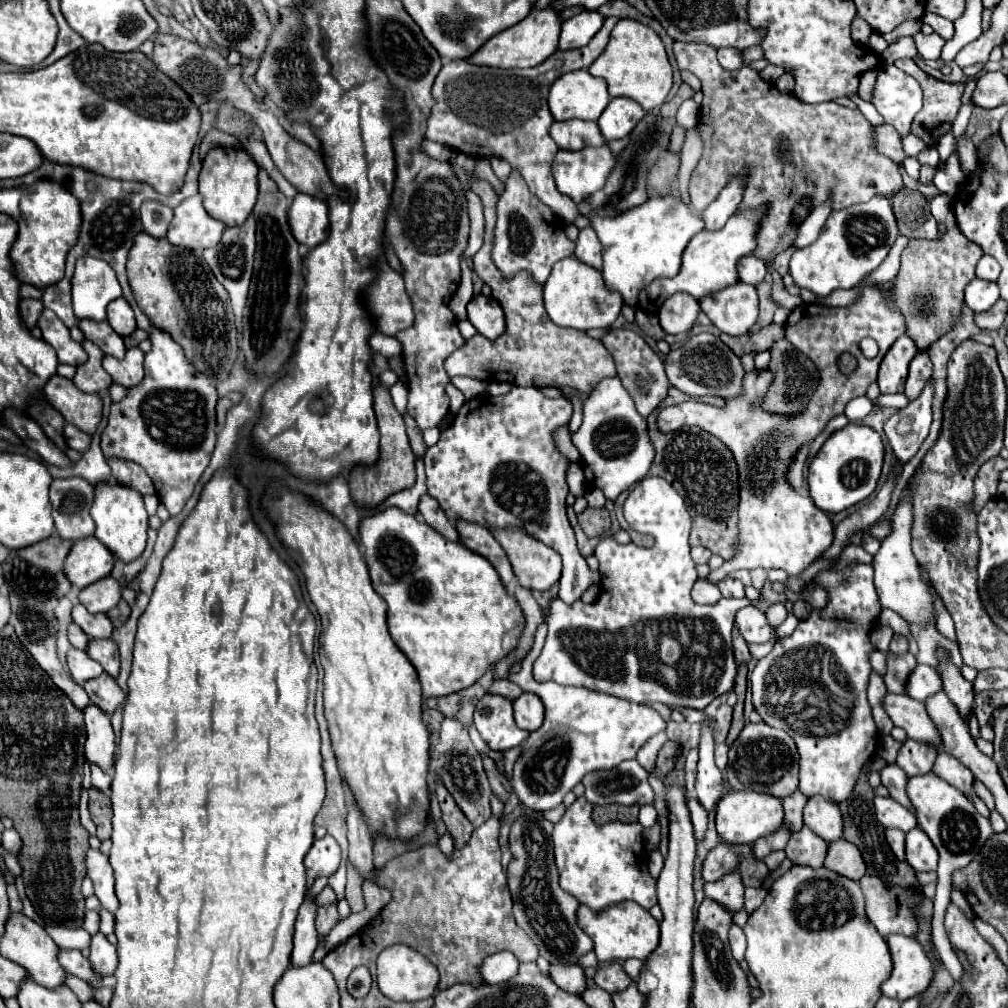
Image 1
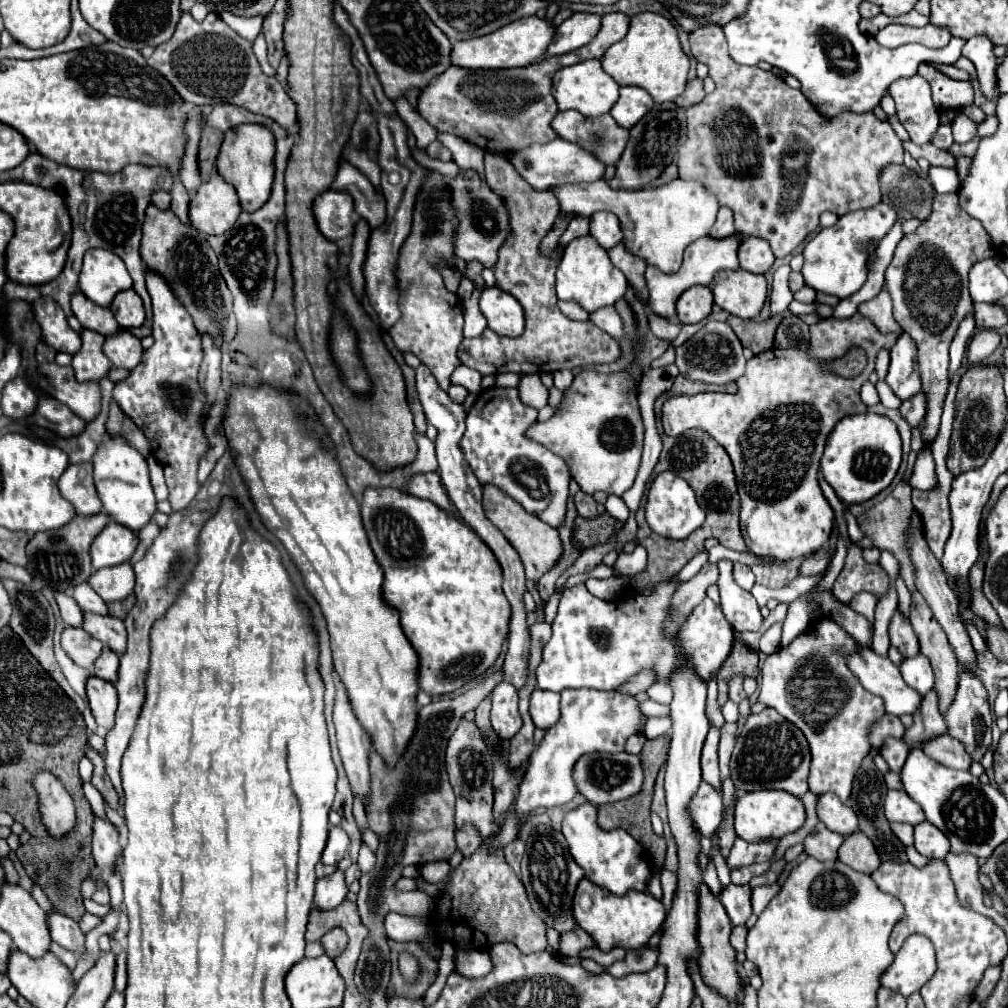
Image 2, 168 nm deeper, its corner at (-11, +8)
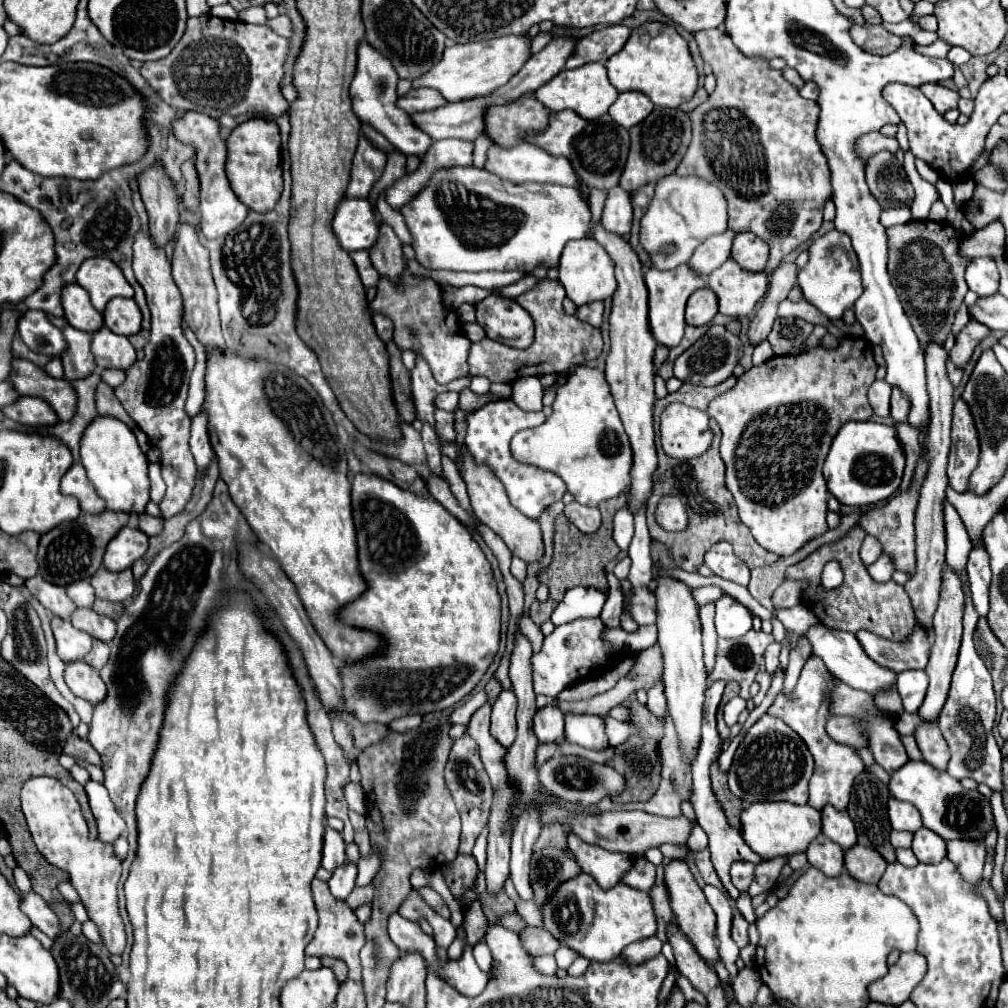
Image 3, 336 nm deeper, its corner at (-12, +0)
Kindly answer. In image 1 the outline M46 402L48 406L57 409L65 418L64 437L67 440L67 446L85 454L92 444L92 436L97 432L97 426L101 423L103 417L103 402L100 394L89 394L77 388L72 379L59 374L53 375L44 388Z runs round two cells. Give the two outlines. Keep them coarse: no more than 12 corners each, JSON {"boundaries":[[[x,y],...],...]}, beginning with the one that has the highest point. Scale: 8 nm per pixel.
{"boundaries":[[[53,375],[48,406],[91,436],[103,417],[100,394]],[[66,423],[67,446],[85,454],[92,436]]]}

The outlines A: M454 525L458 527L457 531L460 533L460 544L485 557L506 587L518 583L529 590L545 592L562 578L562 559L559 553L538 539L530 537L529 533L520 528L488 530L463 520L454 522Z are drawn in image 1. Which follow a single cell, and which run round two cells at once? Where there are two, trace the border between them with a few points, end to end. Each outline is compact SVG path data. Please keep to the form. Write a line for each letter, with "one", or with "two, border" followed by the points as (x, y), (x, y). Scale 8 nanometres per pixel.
A: two, border (491, 530), (491, 534), (504, 551), (511, 565), (515, 582)

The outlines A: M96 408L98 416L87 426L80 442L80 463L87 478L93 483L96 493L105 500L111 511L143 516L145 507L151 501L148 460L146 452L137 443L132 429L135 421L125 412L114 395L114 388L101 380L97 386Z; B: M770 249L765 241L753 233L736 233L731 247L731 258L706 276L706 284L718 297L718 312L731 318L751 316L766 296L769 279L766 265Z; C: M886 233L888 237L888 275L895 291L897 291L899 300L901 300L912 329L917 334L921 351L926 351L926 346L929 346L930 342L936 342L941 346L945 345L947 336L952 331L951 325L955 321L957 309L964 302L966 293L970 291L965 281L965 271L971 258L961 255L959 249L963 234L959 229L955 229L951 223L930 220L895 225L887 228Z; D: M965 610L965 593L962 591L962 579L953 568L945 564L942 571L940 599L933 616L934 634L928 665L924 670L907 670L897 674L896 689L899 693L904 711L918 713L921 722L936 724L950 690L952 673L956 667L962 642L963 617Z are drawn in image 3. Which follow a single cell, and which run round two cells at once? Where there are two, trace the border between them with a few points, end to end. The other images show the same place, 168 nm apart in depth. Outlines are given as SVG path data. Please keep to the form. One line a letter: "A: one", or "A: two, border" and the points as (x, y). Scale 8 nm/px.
A: two, border (98, 416), (113, 416), (122, 420), (131, 429)
B: two, border (731, 258), (748, 272), (765, 272)
C: one
D: two, border (924, 670), (928, 678), (928, 684), (924, 699), (917, 710), (918, 712)

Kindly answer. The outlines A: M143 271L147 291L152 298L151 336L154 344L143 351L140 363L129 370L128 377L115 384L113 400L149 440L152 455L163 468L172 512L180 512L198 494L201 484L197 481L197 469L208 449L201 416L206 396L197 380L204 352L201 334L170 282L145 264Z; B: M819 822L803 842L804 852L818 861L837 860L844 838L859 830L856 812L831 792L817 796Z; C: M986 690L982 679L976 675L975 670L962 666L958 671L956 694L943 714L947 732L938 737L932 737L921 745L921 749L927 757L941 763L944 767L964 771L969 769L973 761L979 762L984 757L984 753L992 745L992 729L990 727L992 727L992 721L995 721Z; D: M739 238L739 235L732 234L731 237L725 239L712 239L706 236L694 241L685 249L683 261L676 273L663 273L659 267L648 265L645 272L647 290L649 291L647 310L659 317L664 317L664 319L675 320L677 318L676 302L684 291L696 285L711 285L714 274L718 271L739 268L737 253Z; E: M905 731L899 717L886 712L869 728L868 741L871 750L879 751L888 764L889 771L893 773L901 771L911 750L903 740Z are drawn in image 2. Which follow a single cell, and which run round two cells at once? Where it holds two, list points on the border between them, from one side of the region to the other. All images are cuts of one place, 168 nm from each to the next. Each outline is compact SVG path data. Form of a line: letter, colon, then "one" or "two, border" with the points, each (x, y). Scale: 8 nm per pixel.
A: one
B: two, border (819, 821), (832, 831), (844, 837)
C: two, border (947, 732), (959, 742), (972, 761)
D: one
E: two, border (902, 738), (888, 736), (878, 750)

